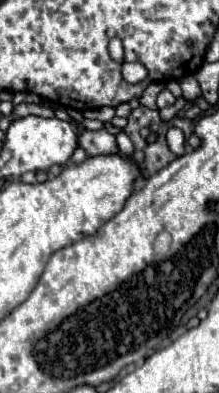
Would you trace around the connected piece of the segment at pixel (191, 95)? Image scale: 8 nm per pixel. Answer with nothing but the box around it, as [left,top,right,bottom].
[181,77,201,101]

